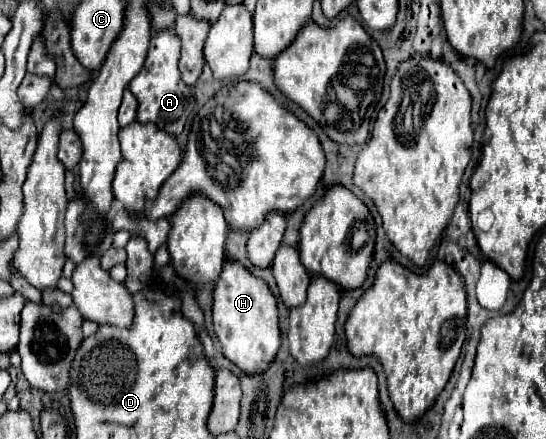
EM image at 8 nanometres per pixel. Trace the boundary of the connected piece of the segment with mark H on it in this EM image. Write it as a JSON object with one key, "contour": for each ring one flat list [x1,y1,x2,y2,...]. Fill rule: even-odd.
{"contour":[[235,260,225,262,213,290,213,328,217,340,221,342,223,356,229,358,245,374,267,370,281,346,275,296,261,278,255,278]]}

